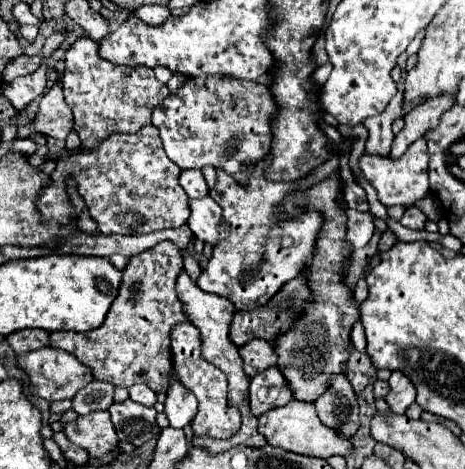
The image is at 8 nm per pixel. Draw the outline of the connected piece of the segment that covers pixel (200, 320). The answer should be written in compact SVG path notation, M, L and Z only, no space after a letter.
M181 275L181 279L177 279L177 291L181 295L181 301L185 303L185 311L189 311L189 319L195 327L199 327L201 331L201 339L203 339L203 355L205 359L209 359L213 365L217 365L221 371L225 371L227 379L229 379L229 403L235 405L241 411L243 423L239 433L233 439L227 441L217 441L217 439L209 439L209 437L193 437L193 445L199 449L207 449L207 453L223 453L235 445L247 445L247 447L265 447L267 439L257 431L259 427L259 417L251 413L251 405L249 405L249 377L245 377L243 371L243 359L239 355L239 347L233 345L233 341L229 341L229 327L231 327L231 319L235 313L235 305L233 301L215 295L215 293L205 293L203 289L199 289L189 275Z

